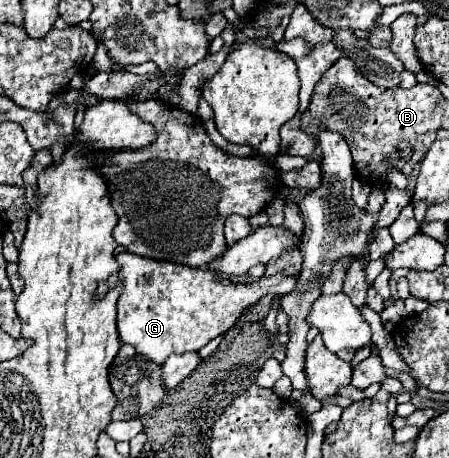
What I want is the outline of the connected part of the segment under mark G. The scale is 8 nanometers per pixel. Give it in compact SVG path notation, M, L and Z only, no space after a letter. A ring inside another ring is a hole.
M129 252L117 254L117 264L117 284L123 286L117 302L119 338L155 364L163 364L169 354L197 352L209 340L225 334L249 304L267 294L289 294L297 282L297 276L275 274L251 284L237 284L207 268L191 268Z

